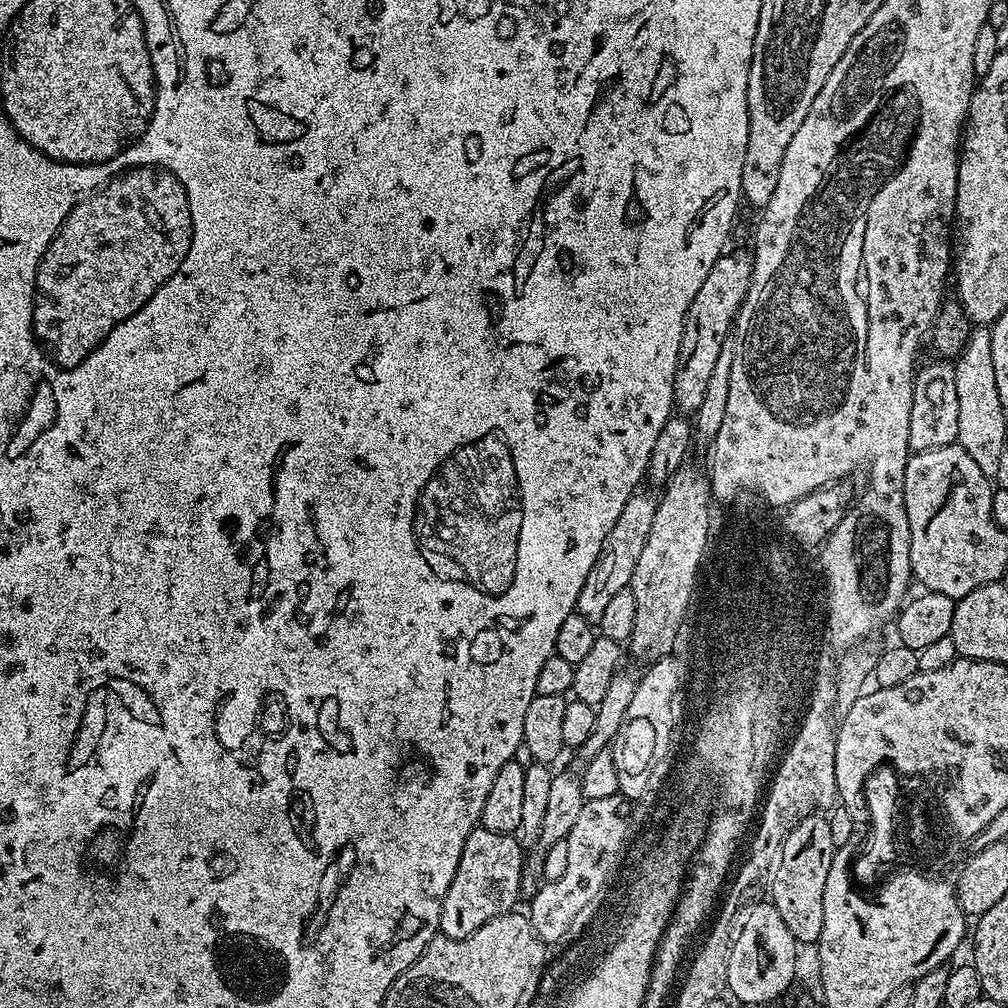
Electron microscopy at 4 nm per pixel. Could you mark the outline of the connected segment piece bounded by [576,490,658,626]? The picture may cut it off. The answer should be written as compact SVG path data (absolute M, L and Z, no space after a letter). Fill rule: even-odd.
M637 491L628 499L626 506L622 506L622 514L618 514L618 522L610 526L610 534L606 534L602 542L600 556L594 562L590 574L586 574L586 582L582 582L582 594L578 594L576 612L593 626L599 625L602 614L606 611L606 605L614 599L614 594L618 594L618 590L629 587L635 562L645 549L658 500L655 495L652 497L650 493L644 491Z

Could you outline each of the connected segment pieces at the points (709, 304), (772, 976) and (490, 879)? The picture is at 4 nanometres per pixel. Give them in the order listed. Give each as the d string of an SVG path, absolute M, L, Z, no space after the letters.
M728 250L721 254L718 262L714 262L710 274L706 274L706 282L702 282L698 294L694 294L694 302L690 302L690 310L686 310L682 342L678 350L678 366L674 374L672 402L677 413L694 414L702 404L706 386L714 378L715 372L712 371L719 366L720 355L723 352L725 355L726 352L726 341L733 335L736 314L742 306L751 281L752 256L749 253Z
M756 902L743 917L732 941L730 950L730 970L728 971L727 991L732 992L733 1001L741 1000L744 1004L768 1004L776 1000L792 984L796 976L795 938L786 930L782 914L770 902Z
M479 826L473 828L470 838L466 838L466 846L462 846L462 858L450 882L450 890L446 890L444 901L440 903L439 931L450 938L466 938L474 934L478 926L486 926L490 918L500 916L503 912L513 911L517 907L516 899L520 896L520 880L525 879L525 863L525 849L515 835L486 830Z

